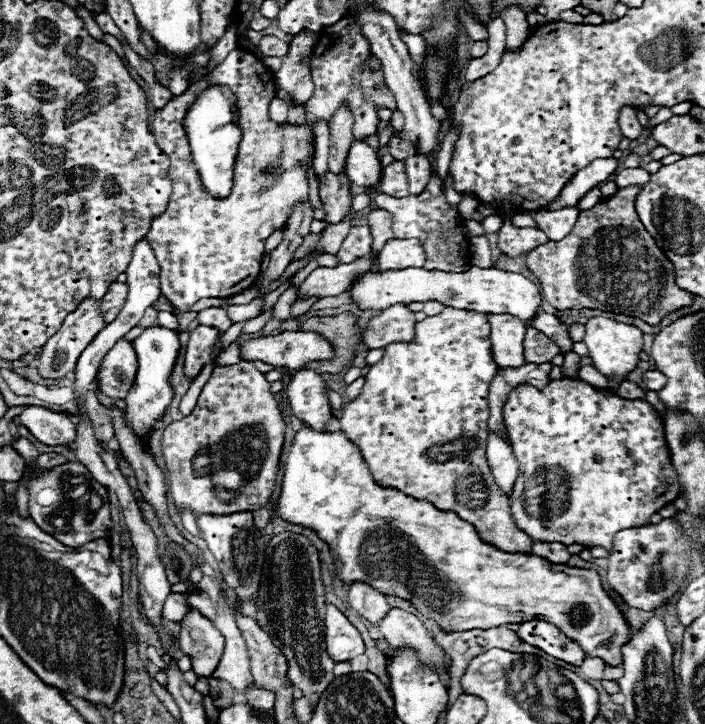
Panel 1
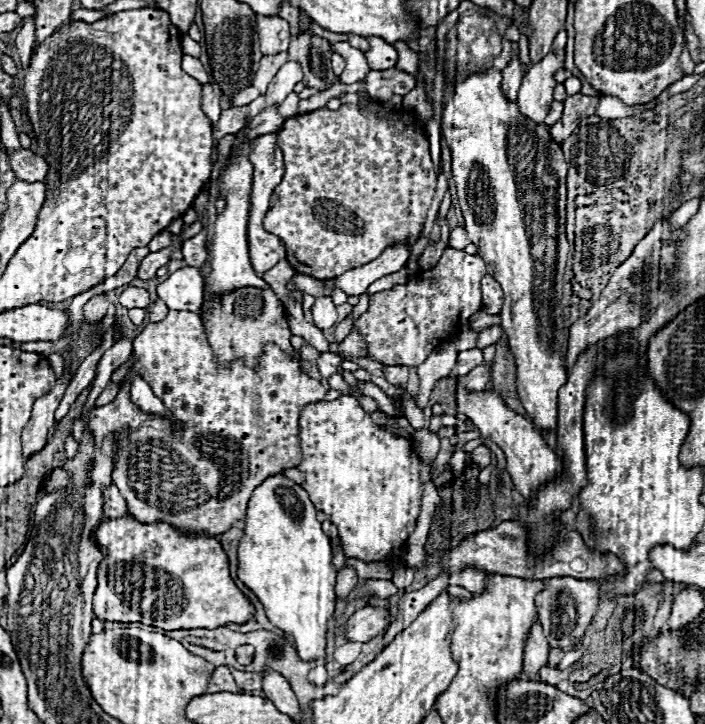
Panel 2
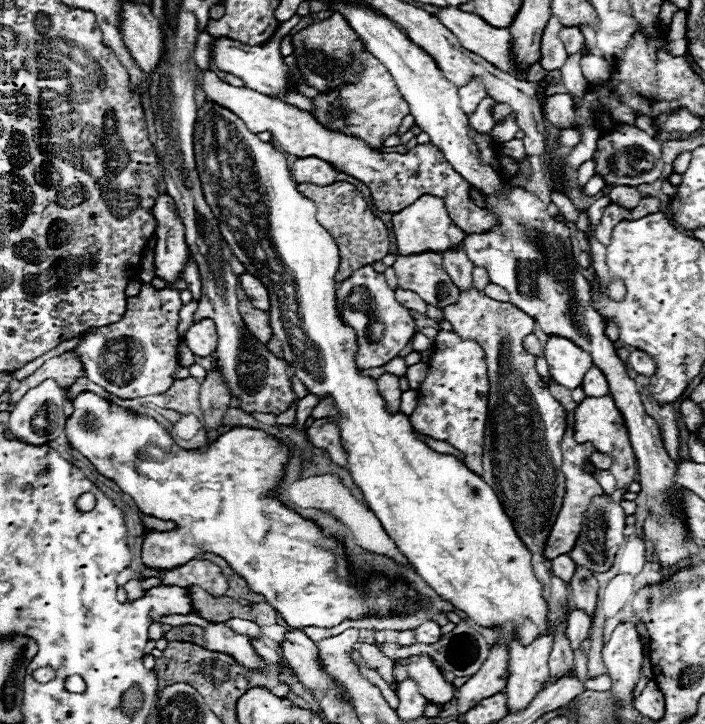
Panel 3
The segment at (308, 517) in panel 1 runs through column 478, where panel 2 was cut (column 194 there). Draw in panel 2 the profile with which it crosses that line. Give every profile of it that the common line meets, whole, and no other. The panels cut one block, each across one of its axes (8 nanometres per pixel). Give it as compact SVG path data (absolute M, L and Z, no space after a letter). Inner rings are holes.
M106 518L94 532L96 542L100 546L100 550L104 552L104 560L100 562L98 568L98 588L94 592L94 614L100 620L106 622L140 622L140 624L154 624L158 628L164 630L176 630L176 628L220 628L220 624L244 624L248 620L252 620L254 616L254 606L250 604L250 600L236 588L234 580L230 578L230 570L228 570L228 556L222 550L220 542L216 538L206 538L206 536L186 536L180 530L174 530L172 526L164 524L164 522L156 522L156 524L140 524L134 518Z

